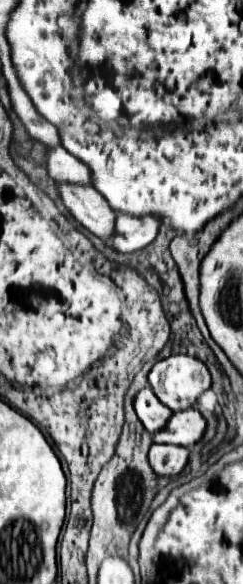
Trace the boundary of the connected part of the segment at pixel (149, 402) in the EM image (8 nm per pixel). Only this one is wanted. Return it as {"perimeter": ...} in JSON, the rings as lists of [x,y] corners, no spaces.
{"perimeter":[[[149,387],[137,393],[135,411],[149,433],[157,433],[161,427],[165,427],[169,417],[173,415],[173,411],[163,407],[161,401],[155,397],[155,393]]]}

